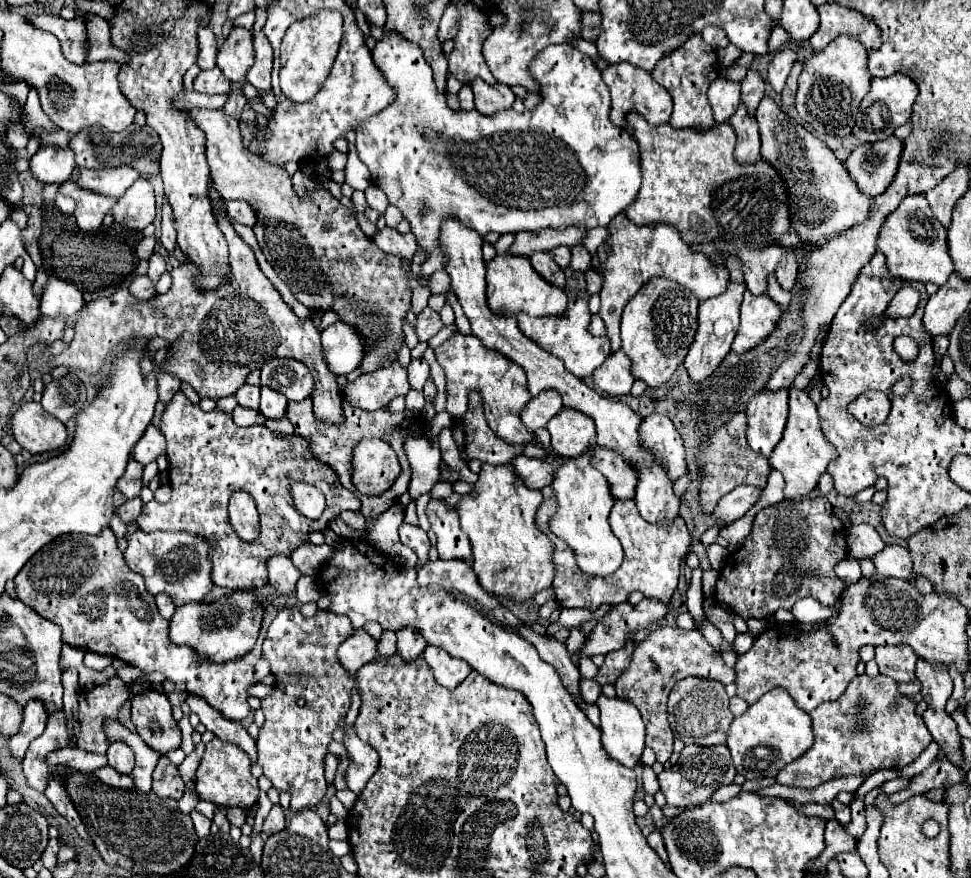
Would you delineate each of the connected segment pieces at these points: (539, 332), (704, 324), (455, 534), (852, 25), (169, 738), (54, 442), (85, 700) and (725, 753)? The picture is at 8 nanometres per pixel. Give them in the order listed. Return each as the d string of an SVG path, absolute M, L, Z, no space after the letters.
M581 298L569 300L569 308L563 318L531 318L527 314L517 314L519 330L529 340L533 340L537 346L541 346L549 354L557 356L559 360L563 360L565 368L577 378L591 376L593 370L597 366L601 366L605 362L605 358L611 354L607 338L595 338L587 332L589 320L591 320L591 312L587 308L587 300L581 300Z
M729 280L727 290L723 294L699 302L699 326L695 332L695 340L683 360L683 366L693 382L703 382L705 378L709 378L715 372L715 368L723 362L723 358L731 352L731 344L739 328L739 306L743 300L743 292L745 284Z
M431 500L427 504L427 518L431 522L431 530L437 536L441 560L471 560L471 544L459 526L455 508L449 510L443 500Z
M821 4L817 10L821 14L821 26L817 34L809 40L815 52L821 52L839 34L849 34L859 38L869 54L881 46L879 26L875 26L875 22L865 18L863 14L841 4Z
M145 690L131 698L131 722L147 746L159 754L179 748L181 732L171 716L171 704L163 692Z
M23 402L11 416L15 440L31 454L43 454L67 444L67 428L55 416L47 414L39 402Z
M117 676L95 686L93 690L83 690L79 694L79 736L77 748L85 752L105 754L109 748L109 738L103 730L105 720L117 720L119 708L131 698L129 684Z
M685 746L679 762L667 770L663 770L657 780L661 786L661 792L667 798L667 806L687 808L687 806L699 806L707 800L711 800L713 792L725 784L733 784L735 778L735 766L731 762L731 754L727 746Z

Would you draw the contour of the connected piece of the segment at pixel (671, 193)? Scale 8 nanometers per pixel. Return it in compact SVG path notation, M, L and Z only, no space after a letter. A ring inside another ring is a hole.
M629 112L625 118L639 144L641 172L643 172L643 182L637 200L631 202L631 206L627 206L625 210L627 218L633 224L645 226L655 222L665 222L675 226L687 244L705 244L711 242L713 238L723 238L735 248L745 248L745 246L767 248L773 246L783 234L791 232L783 180L775 172L775 168L769 166L765 160L747 166L735 162L733 156L735 132L729 122L717 124L707 132L697 132L691 128L675 130L669 124L651 126L641 114L635 112ZM743 196L751 196L745 206L743 206Z

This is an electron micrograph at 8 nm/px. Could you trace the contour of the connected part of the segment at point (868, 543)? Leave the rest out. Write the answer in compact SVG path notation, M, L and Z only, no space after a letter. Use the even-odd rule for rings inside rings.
M855 524L847 532L847 546L849 546L849 556L855 560L863 558L873 558L877 552L885 548L881 536L871 524Z

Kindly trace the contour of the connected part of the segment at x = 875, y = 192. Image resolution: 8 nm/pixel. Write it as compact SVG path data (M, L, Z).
M895 136L885 138L875 144L857 146L845 160L845 170L857 184L859 192L869 198L883 194L883 190L895 178L899 166L899 154L903 152L903 142Z

